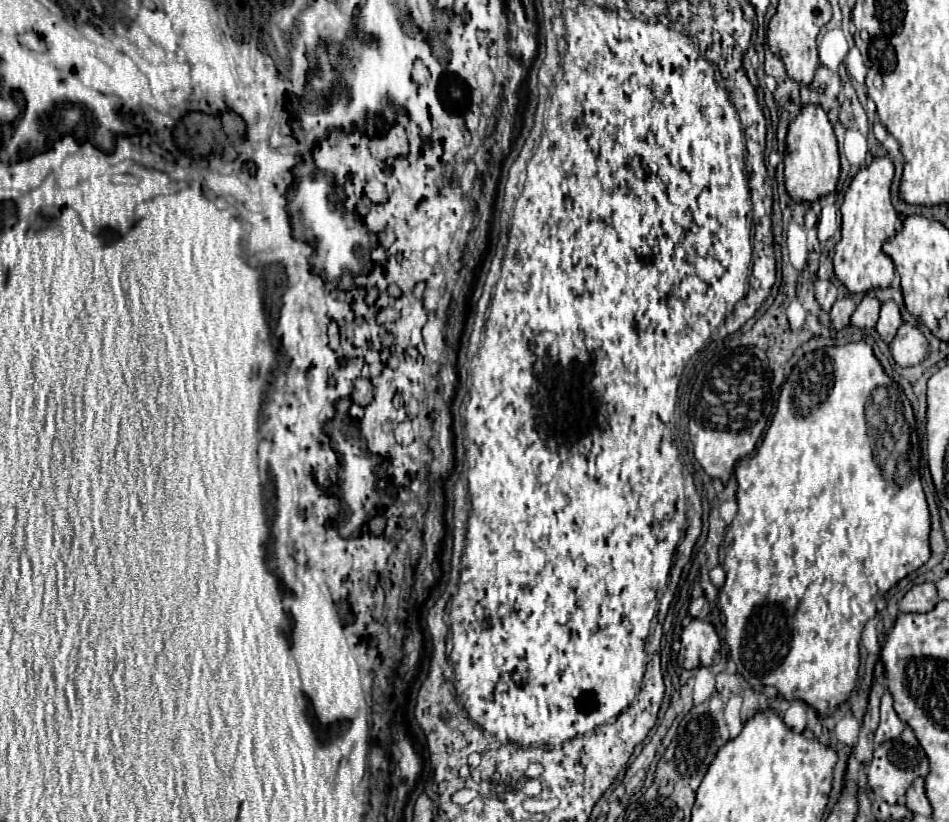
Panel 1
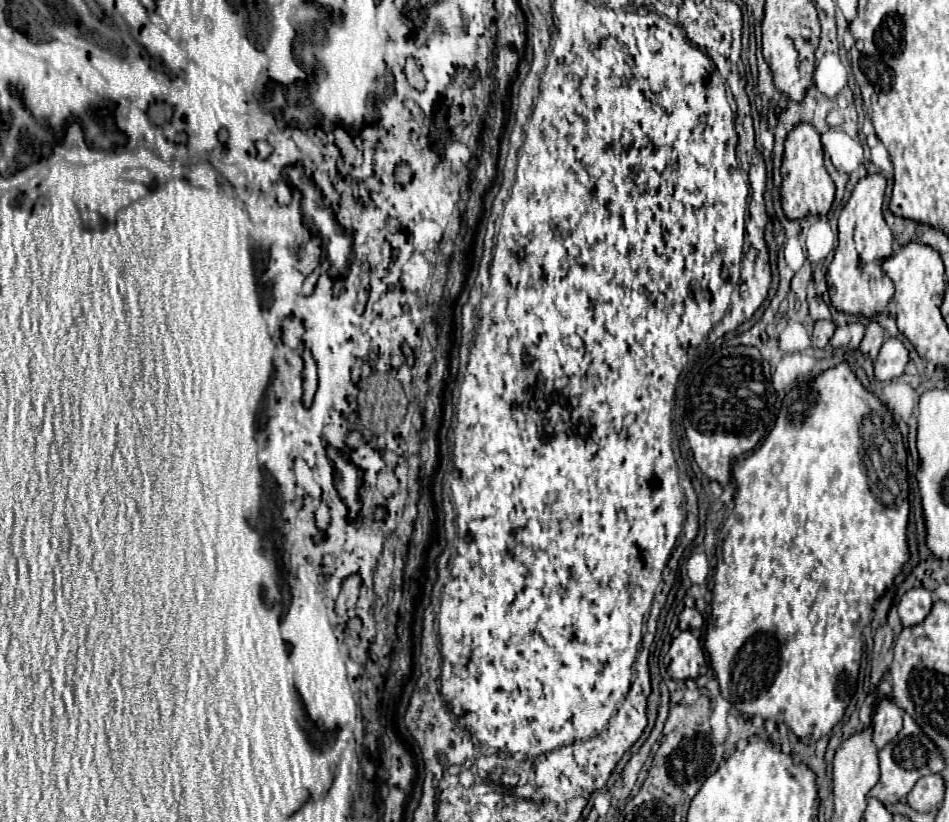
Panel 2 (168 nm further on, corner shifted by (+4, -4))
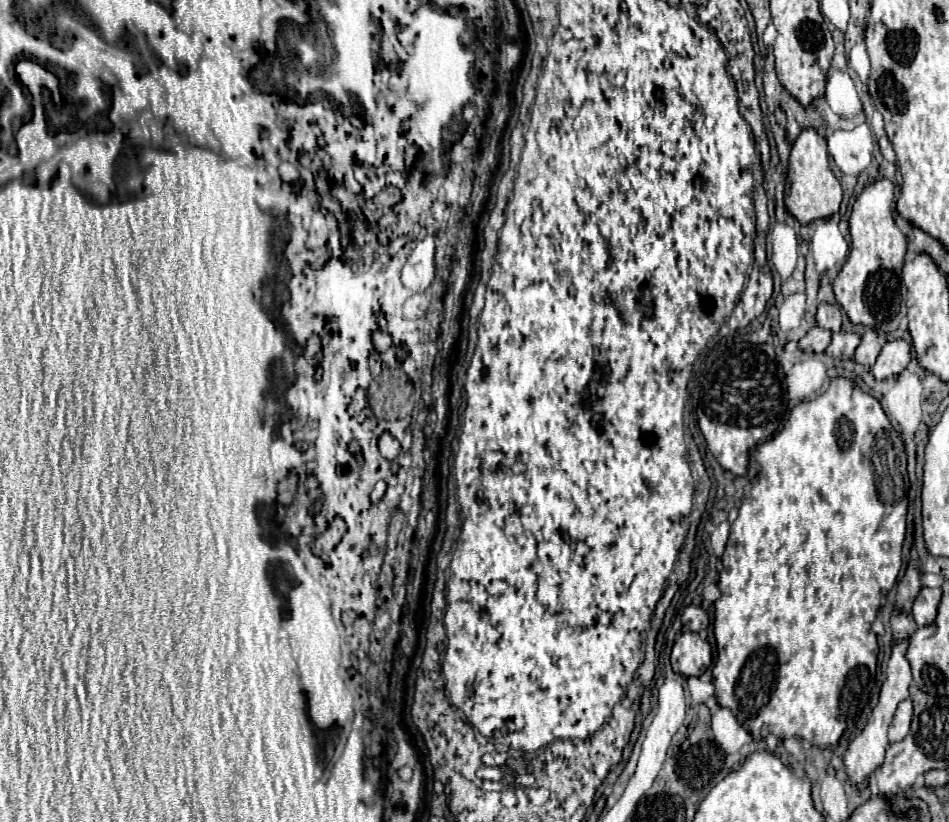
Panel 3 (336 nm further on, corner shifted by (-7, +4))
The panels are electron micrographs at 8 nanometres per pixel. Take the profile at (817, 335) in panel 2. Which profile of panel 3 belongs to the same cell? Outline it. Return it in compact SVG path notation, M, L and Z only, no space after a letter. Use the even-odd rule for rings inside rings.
M814 326L814 328L798 342L798 348L804 350L804 352L824 352L826 346L830 344L830 340L832 340L832 332Z

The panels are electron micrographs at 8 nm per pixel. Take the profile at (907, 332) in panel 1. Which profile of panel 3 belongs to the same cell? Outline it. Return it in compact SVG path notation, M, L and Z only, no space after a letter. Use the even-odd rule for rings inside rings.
M892 340L882 346L880 356L876 358L870 374L876 380L886 380L898 376L910 362L910 346L904 340Z

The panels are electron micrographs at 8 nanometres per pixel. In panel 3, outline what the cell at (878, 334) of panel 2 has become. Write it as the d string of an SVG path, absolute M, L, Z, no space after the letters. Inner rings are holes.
M870 328L870 330L866 330L862 334L862 342L856 348L852 360L858 362L858 364L862 364L862 366L872 366L876 362L876 356L880 354L880 348L882 348L882 342L880 342L876 330Z

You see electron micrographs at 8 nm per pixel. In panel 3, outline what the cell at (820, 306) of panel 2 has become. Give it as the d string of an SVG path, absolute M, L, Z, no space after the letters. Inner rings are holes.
M820 304L818 312L816 312L816 324L824 330L830 332L840 332L840 324L842 324L842 314L838 304Z

